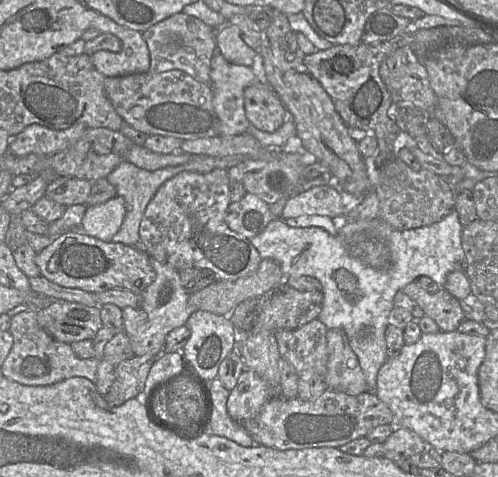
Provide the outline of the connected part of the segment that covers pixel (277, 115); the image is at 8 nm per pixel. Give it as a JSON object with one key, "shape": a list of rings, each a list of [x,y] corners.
{"shape":[[[257,81],[244,90],[244,108],[250,124],[264,132],[275,132],[288,116],[286,106],[267,82]]]}

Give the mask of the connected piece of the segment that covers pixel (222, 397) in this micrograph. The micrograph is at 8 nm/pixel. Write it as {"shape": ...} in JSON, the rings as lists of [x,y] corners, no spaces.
{"shape":[[[216,378],[209,382],[209,390],[212,407],[204,429],[217,436],[228,438],[241,446],[254,446],[253,439],[242,424],[233,420],[227,411],[230,391],[223,386],[222,381]]]}

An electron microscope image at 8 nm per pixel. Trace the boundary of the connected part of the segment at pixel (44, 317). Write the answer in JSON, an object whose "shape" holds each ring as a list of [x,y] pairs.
{"shape":[[[52,300],[37,311],[39,325],[57,341],[72,344],[93,339],[101,329],[100,308]]]}

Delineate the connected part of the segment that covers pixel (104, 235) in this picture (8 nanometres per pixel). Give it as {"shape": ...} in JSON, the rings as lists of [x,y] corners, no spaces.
{"shape":[[[116,195],[102,204],[87,207],[81,227],[85,234],[110,242],[119,231],[125,216],[125,200]]]}

